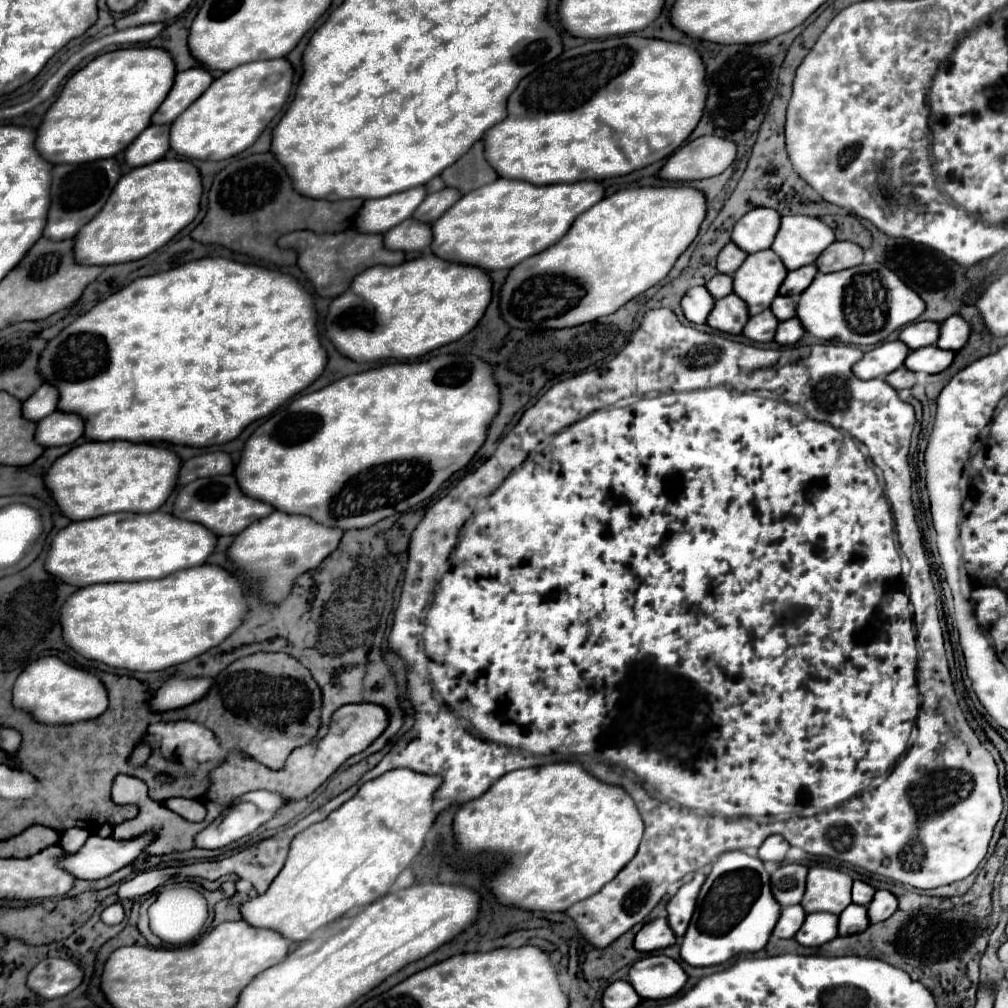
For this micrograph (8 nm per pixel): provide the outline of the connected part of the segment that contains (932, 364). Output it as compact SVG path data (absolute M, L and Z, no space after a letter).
M924 346L918 350L912 350L904 362L904 366L912 372L926 372L926 374L938 374L946 370L954 360L954 352L942 350L938 346Z

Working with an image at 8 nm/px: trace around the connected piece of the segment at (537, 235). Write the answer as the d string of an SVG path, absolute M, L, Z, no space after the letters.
M498 178L492 184L464 194L450 212L432 224L434 240L430 250L444 260L474 264L484 270L514 268L522 260L560 242L574 220L600 202L604 192L606 188L600 180L536 186L522 180Z

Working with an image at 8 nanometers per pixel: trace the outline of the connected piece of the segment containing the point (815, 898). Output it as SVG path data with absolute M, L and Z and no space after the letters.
M814 866L808 872L808 886L802 908L812 912L840 914L852 902L852 878L840 870Z

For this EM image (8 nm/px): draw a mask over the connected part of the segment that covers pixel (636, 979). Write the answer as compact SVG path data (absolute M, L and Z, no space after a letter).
M648 956L638 960L628 974L636 992L644 1000L662 1000L676 996L686 984L686 972L668 956Z

